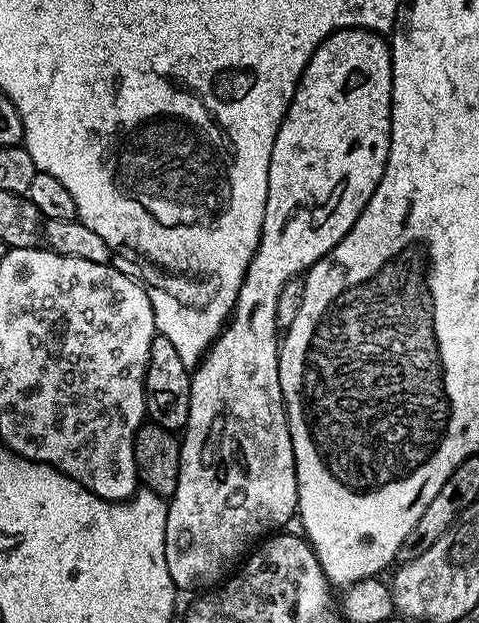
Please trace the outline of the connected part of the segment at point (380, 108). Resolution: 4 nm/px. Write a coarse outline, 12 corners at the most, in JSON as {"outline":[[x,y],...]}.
{"outline":[[334,31],[190,377],[164,557],[223,582],[298,510],[276,301],[390,152],[389,42]]}

